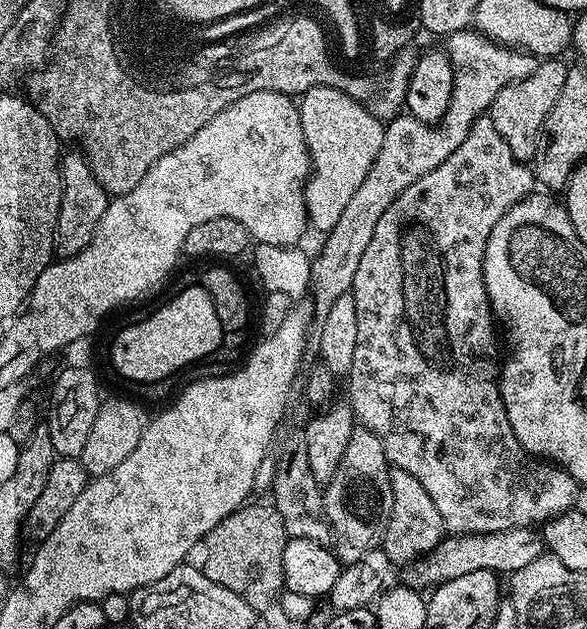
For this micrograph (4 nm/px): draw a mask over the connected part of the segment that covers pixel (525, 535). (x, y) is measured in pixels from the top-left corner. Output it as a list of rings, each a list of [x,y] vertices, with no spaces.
[[[538,528],[510,529],[496,533],[460,533],[444,536],[439,546],[426,557],[410,562],[402,570],[402,584],[418,591],[427,591],[449,579],[469,575],[469,571],[487,569],[496,575],[510,575],[533,563],[533,559],[544,556],[545,542]]]

